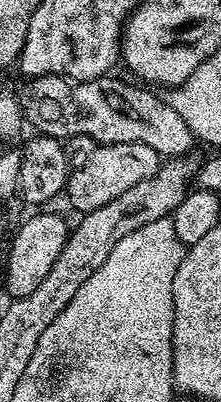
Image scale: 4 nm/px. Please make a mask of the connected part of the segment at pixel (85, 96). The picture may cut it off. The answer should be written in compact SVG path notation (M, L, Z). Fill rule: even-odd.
M37 75L29 78L22 91L22 114L29 128L52 139L65 140L89 135L97 145L141 143L150 145L162 157L180 157L192 147L194 128L152 89L136 91L132 103L124 87L113 77L73 81L63 75Z

